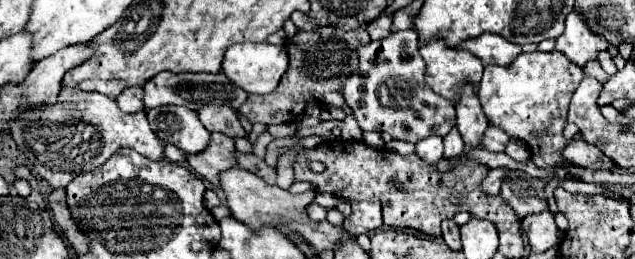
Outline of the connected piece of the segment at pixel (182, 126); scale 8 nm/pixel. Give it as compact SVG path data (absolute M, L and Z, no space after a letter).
M180 105L156 107L148 115L152 131L168 143L174 143L186 153L200 153L208 145L210 133L200 123L196 111L190 111Z

